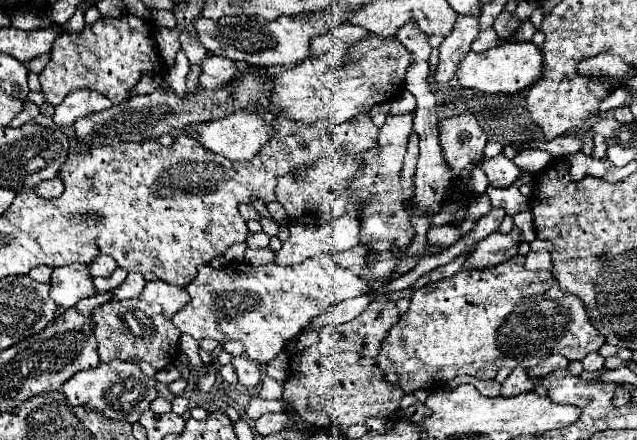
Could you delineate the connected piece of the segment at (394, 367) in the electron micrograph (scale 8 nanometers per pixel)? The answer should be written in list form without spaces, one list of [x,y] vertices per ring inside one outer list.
[[[515,255],[511,261],[505,261],[497,267],[485,267],[485,269],[465,269],[465,271],[459,271],[457,275],[453,275],[451,279],[441,279],[437,281],[435,285],[427,285],[423,289],[417,289],[411,297],[411,305],[409,305],[409,311],[401,315],[401,319],[393,325],[393,329],[389,331],[389,335],[385,337],[383,345],[381,345],[381,351],[379,351],[379,367],[385,371],[385,379],[393,385],[399,385],[405,393],[413,393],[415,389],[439,389],[441,383],[449,383],[451,379],[459,377],[459,375],[471,375],[471,377],[477,377],[477,379],[495,379],[495,373],[497,373],[497,365],[495,361],[497,359],[503,359],[503,361],[511,361],[511,363],[517,363],[517,367],[529,367],[529,365],[535,365],[539,363],[541,359],[547,359],[549,355],[565,355],[569,361],[581,361],[585,355],[589,353],[595,353],[599,351],[599,347],[605,343],[605,337],[589,323],[589,317],[587,317],[587,311],[583,307],[583,301],[573,295],[573,293],[563,293],[561,287],[557,285],[555,277],[549,273],[549,271],[527,271],[523,267],[525,263],[525,255]]]

